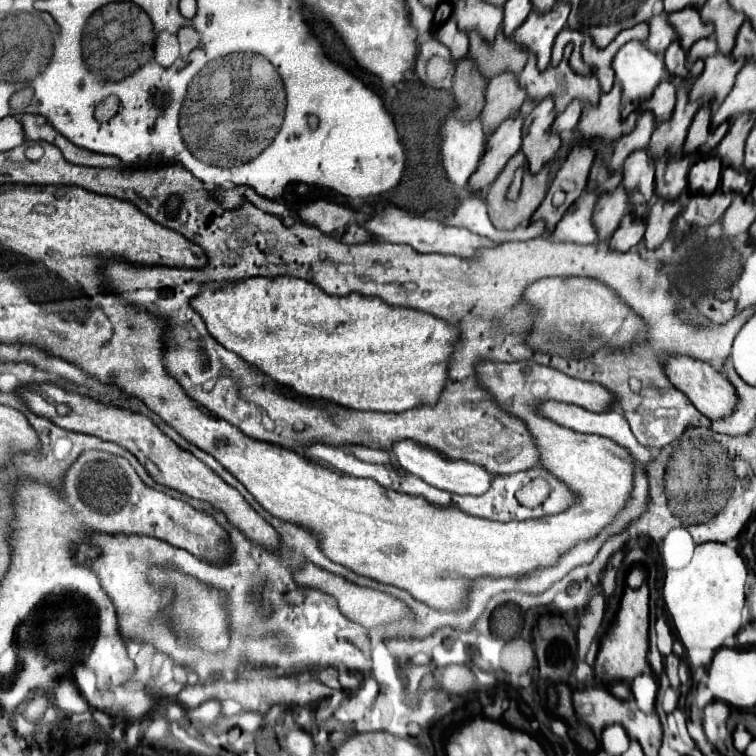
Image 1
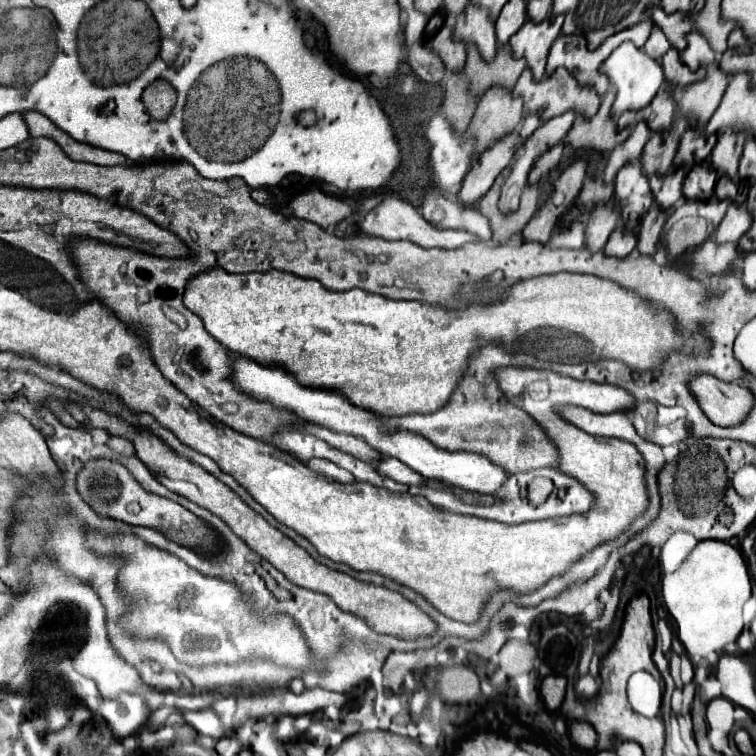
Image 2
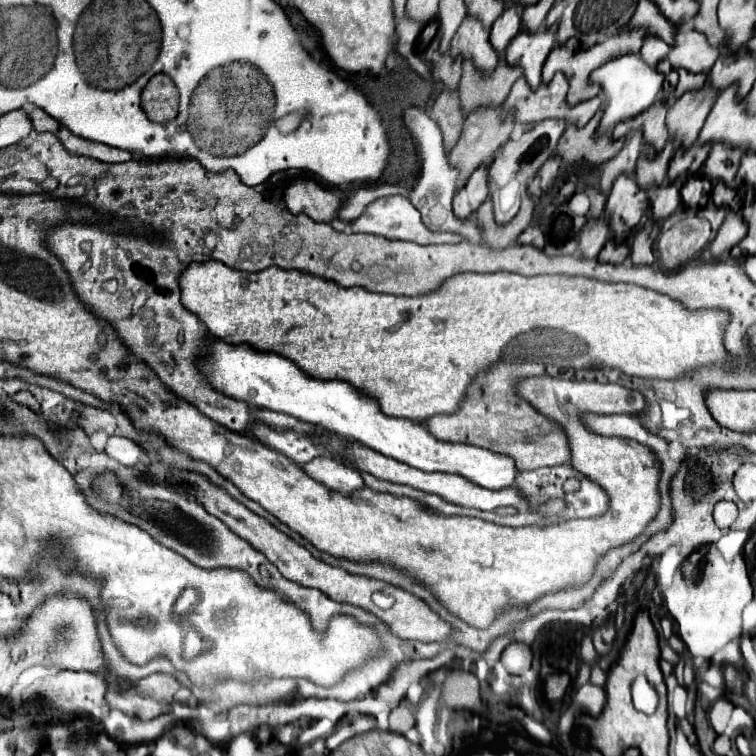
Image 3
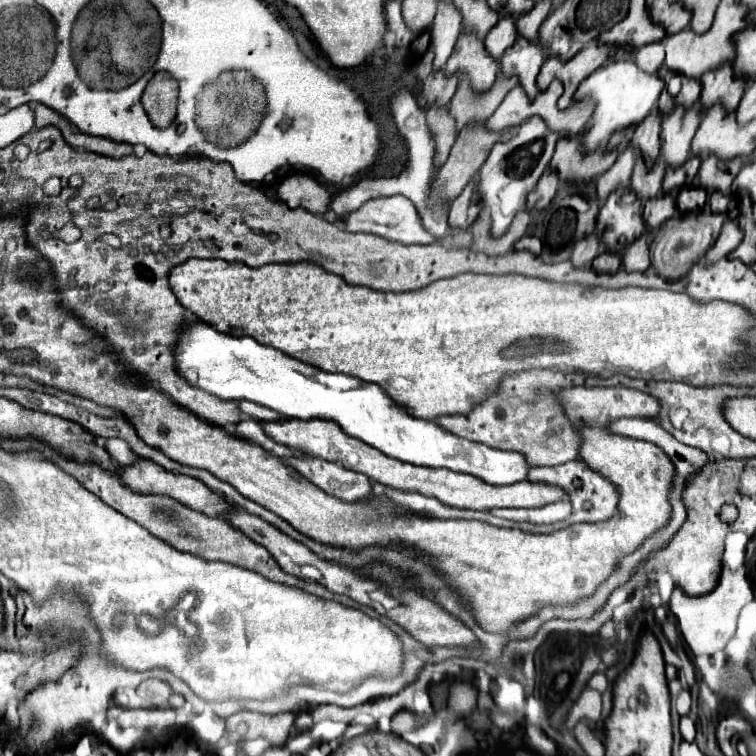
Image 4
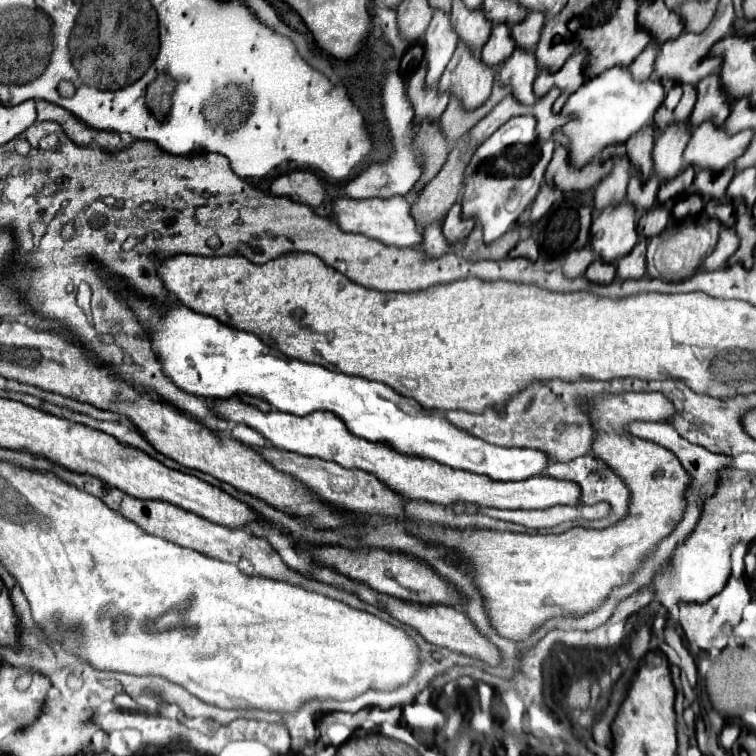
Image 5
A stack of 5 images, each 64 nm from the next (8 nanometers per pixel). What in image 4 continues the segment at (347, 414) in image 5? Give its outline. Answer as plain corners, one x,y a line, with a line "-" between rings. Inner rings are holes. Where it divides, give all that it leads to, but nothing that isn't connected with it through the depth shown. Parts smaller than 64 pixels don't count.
194,320
180,332
176,368
188,380
188,384
216,394
218,398
250,400
296,420
332,420
342,428
344,434
414,466
464,472
492,486
516,484
524,480
530,470
524,456
518,452
504,452
470,442
446,432
436,422
410,416
404,408
392,404
390,396
376,384
344,374
322,372
286,356
284,352
278,352
272,346
258,344
254,338
220,334
210,324
200,320

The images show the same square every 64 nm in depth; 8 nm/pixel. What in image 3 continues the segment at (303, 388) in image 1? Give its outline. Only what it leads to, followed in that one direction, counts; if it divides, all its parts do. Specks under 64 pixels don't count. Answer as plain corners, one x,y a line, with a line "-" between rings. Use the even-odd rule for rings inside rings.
208,260
202,264
190,264
182,276
180,276
180,290
182,290
182,304
184,308
188,308
192,314
196,314
208,328
208,332
212,336
216,336
218,340
224,340
228,344
252,344
254,348
260,348
262,352
276,352
278,356
284,356
292,362
298,364
300,370
308,372
308,376
316,376
322,380
344,380
348,384
352,384
356,390
364,392
366,396
374,398
380,404
380,410
386,416
392,418
408,418
408,420
428,420
436,414
450,414
458,408
462,396
466,394
466,388
470,384
470,380
480,372
486,370
486,366
494,360
500,358
500,352
512,342
516,340
520,334
528,334
534,330
558,330
558,332
566,332
572,334
580,340
584,340
586,344
586,352
580,354
578,358
574,358
574,362
562,362
562,368
618,368
630,376
638,376
638,378
664,378
664,380
674,380
680,378
688,372
692,372
694,368
706,366
706,364
720,364
724,362
728,356
724,352
724,342
722,342
722,330
724,324
728,320
728,314
722,310
688,310
684,308
680,302
676,300
668,300
668,296
640,288
640,286
632,286
632,284
608,284
608,282
600,282
600,280
592,280
586,276
520,276
520,274
508,274
508,272
494,272
494,274
458,274
452,276
450,280
444,282
444,286
436,292
424,294
424,296
392,296
392,294
376,294
376,292
368,292
364,288
342,288
330,280
312,276
312,274
304,274
298,270
280,270
278,266
270,266
262,272
240,272
240,270
232,270
228,266
224,266
222,262
216,260

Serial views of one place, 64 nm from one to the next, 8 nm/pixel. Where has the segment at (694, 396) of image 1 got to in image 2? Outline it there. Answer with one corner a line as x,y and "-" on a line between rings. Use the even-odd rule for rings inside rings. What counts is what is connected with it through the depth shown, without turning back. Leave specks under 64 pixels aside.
696,374
688,380
696,402
718,426
734,426
742,422
752,408
752,394
748,388
732,382
722,382
712,374

